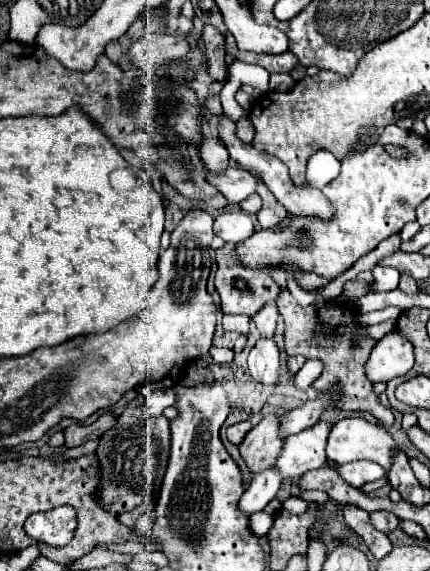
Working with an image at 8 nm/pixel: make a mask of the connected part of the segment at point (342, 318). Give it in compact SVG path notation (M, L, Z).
M286 289L281 290L277 296L279 312L285 320L285 352L289 356L301 354L307 360L317 358L323 362L321 376L311 384L317 392L329 392L333 386L339 388L335 398L335 408L345 411L368 411L377 422L386 428L395 422L394 414L390 408L381 404L373 384L365 376L363 366L369 352L375 346L375 340L367 334L361 334L367 326L359 322L359 312L355 306L341 304L339 300L323 300L317 298L311 306L299 306L295 298Z

